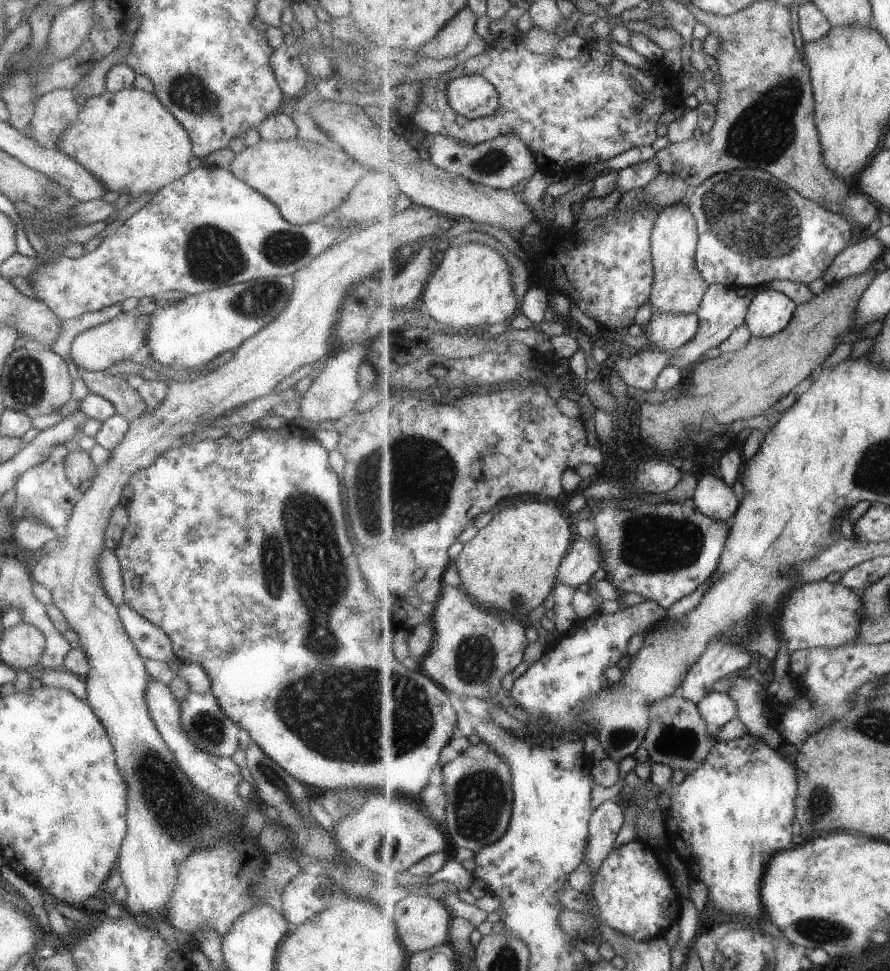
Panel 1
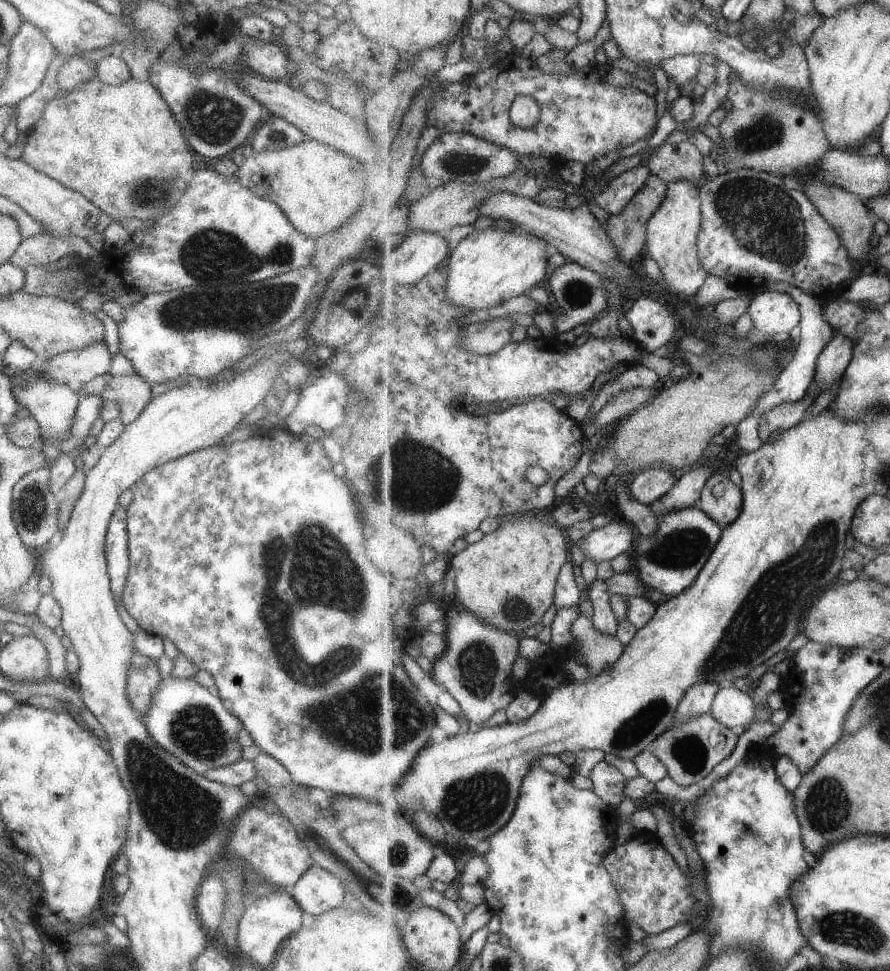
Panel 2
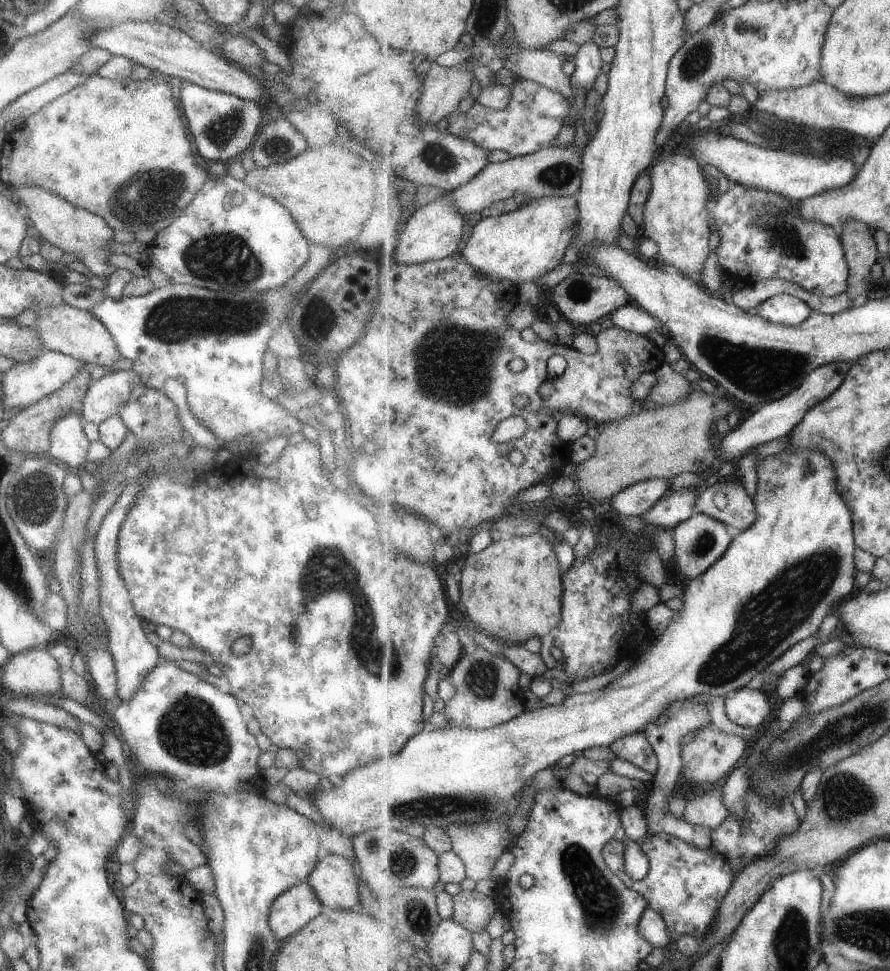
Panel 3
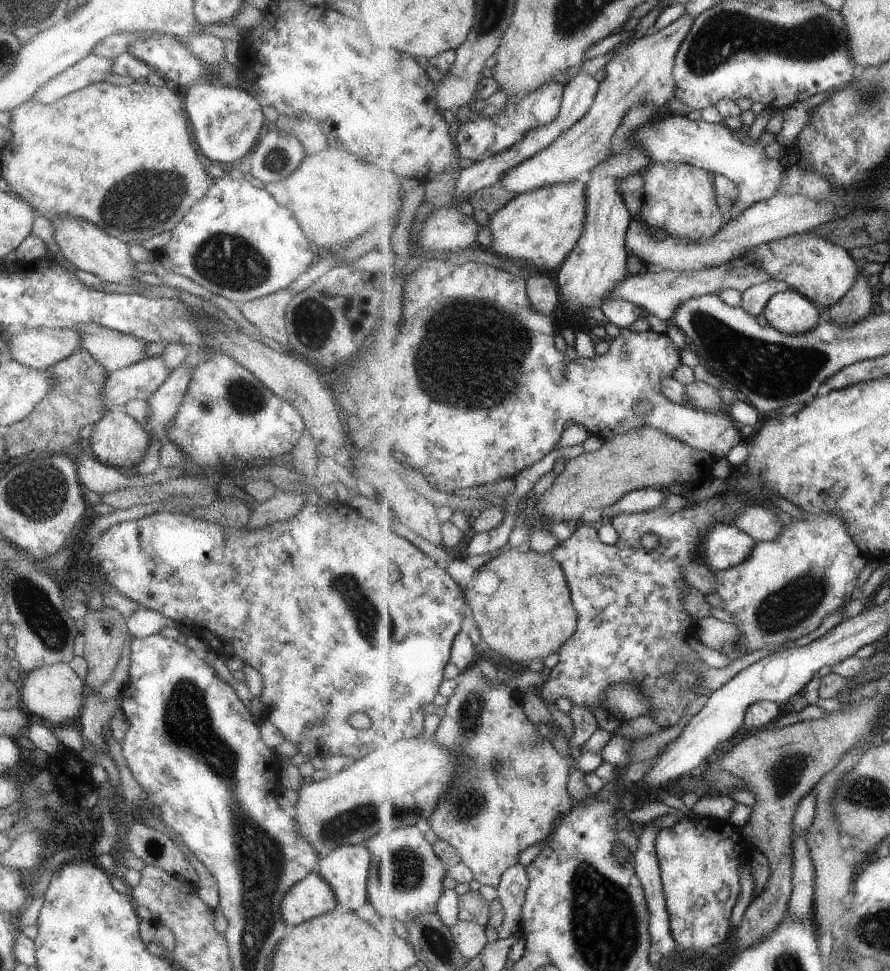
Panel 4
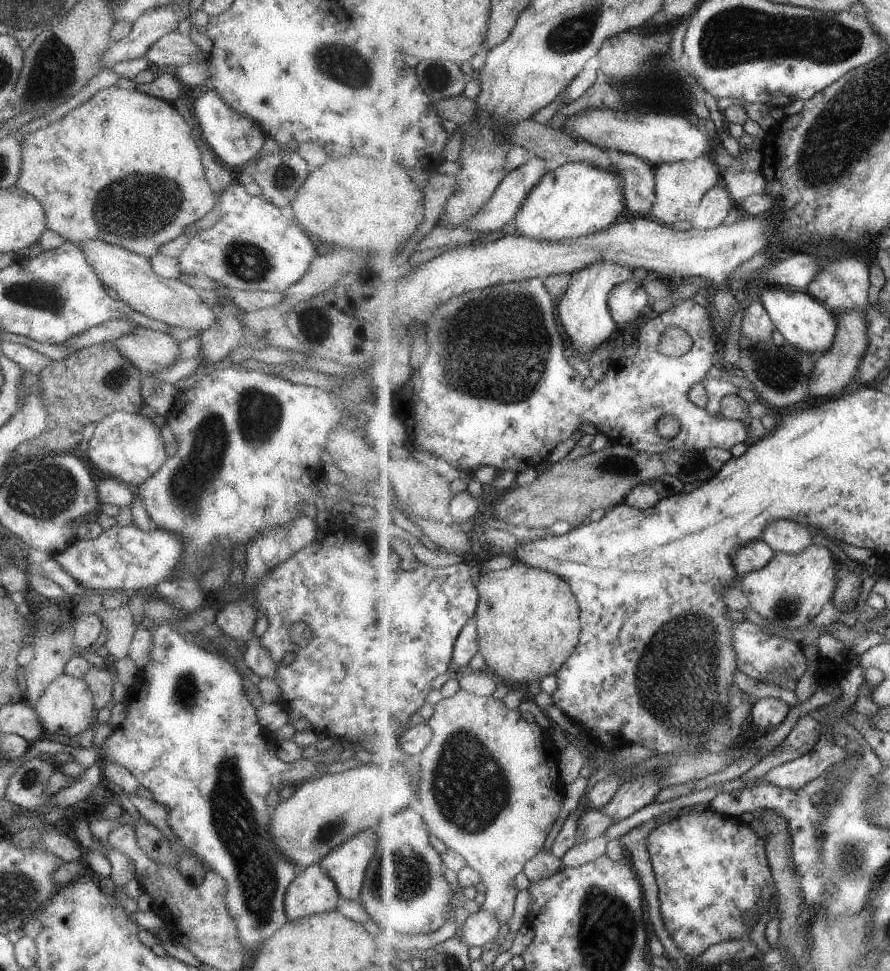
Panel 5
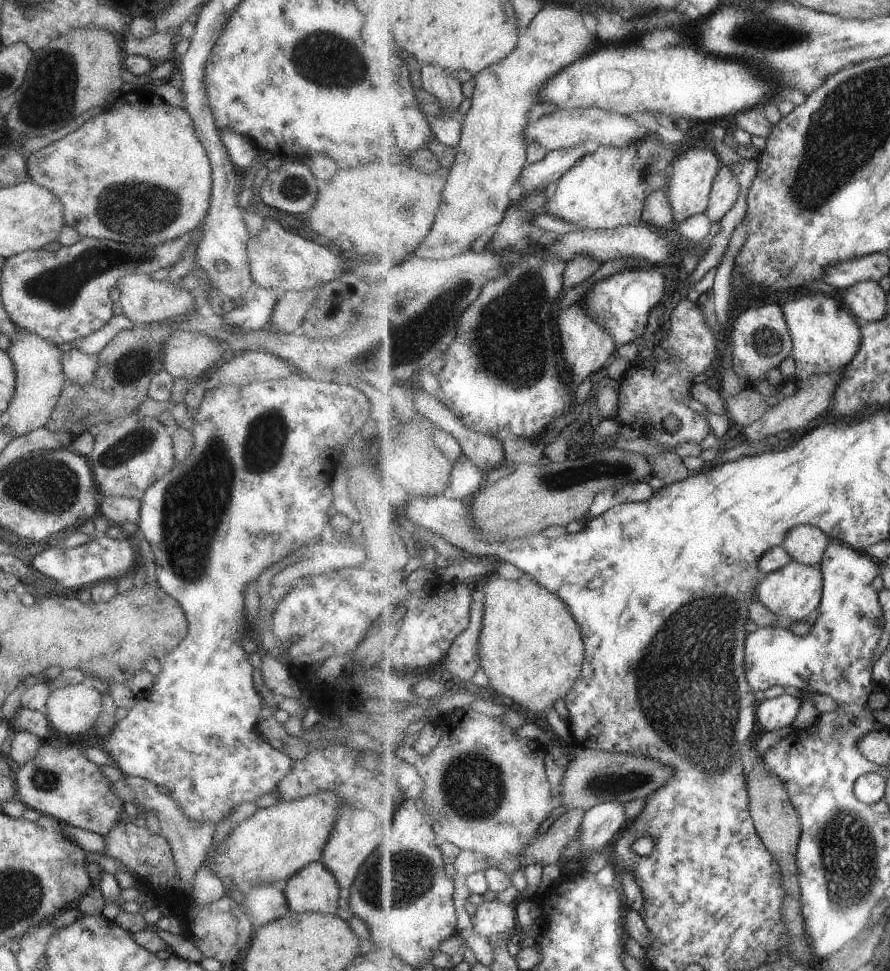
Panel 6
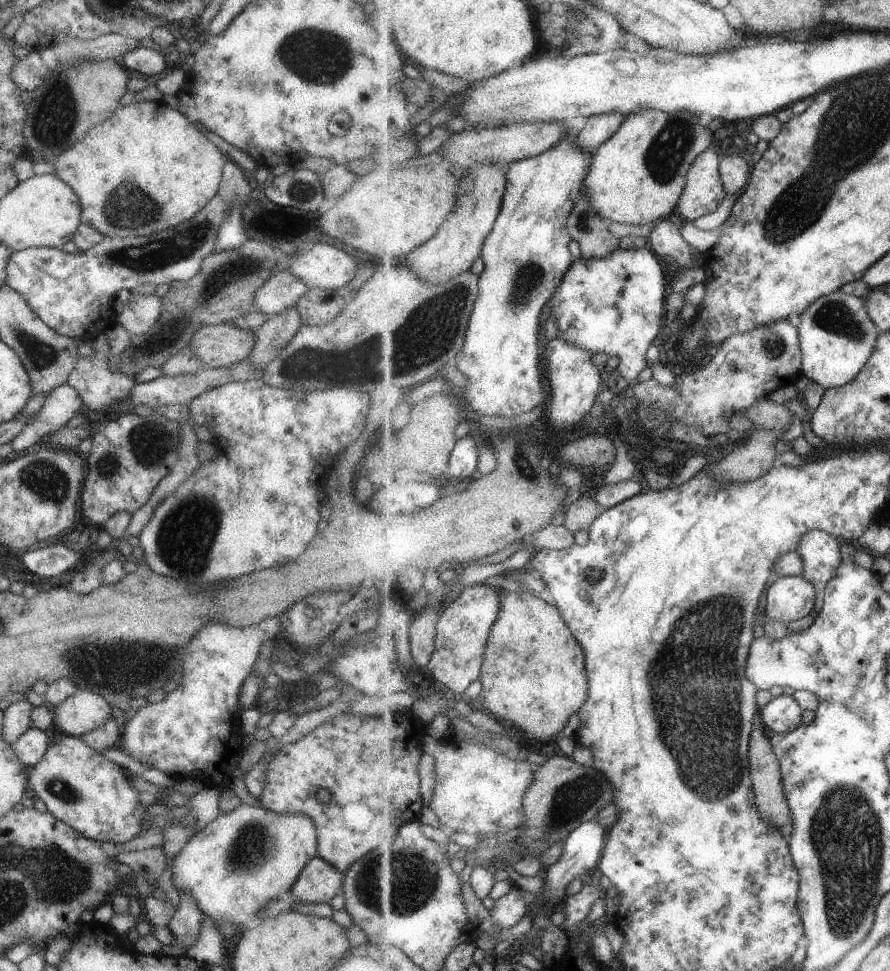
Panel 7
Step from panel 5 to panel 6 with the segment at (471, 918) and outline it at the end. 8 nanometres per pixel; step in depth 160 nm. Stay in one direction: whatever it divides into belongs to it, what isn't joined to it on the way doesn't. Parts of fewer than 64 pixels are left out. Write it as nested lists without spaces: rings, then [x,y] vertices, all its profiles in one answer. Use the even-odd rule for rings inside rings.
[[[499,900],[485,901],[477,906],[472,923],[476,932],[484,937],[489,938],[497,933],[505,935],[517,926],[515,905]]]

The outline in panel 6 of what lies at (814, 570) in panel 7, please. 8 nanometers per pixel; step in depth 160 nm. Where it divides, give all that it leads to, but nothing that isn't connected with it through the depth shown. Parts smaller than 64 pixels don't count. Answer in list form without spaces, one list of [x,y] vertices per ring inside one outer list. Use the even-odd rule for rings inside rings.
[[[799,525],[790,530],[782,546],[791,553],[795,561],[819,569],[831,542],[830,536],[821,528]]]

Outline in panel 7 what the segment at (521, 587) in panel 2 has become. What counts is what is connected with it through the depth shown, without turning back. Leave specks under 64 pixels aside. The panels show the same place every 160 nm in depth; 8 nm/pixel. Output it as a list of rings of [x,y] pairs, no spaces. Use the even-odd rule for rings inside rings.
[[[534,592],[503,593],[499,620],[493,625],[486,646],[479,697],[486,710],[508,728],[523,730],[538,742],[553,742],[557,734],[569,724],[569,718],[581,710],[589,692],[589,676],[585,668],[585,652],[567,628],[559,607],[547,604]]]

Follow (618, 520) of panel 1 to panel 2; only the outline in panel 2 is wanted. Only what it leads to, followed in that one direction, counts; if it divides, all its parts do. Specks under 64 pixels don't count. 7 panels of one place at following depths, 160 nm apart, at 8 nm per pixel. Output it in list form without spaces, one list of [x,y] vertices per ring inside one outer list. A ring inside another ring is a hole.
[[[689,507],[666,514],[652,537],[638,533],[636,546],[629,551],[633,558],[633,570],[639,573],[647,588],[661,592],[669,598],[681,594],[694,585],[709,557],[714,553],[724,528],[706,511]]]

